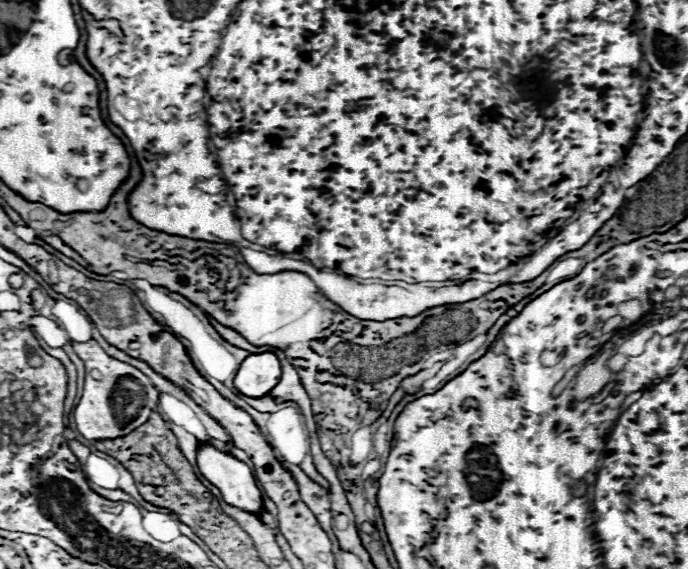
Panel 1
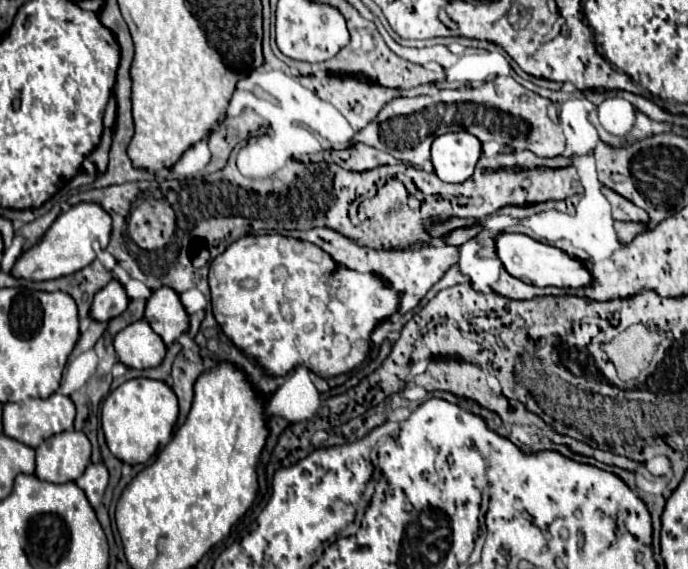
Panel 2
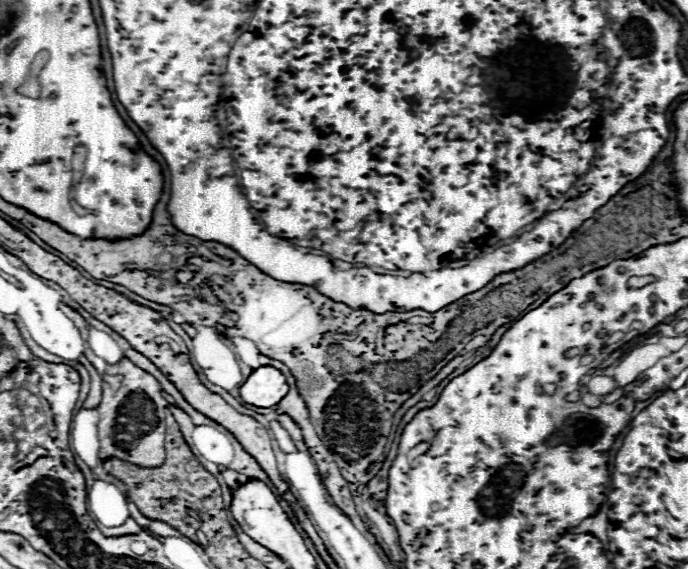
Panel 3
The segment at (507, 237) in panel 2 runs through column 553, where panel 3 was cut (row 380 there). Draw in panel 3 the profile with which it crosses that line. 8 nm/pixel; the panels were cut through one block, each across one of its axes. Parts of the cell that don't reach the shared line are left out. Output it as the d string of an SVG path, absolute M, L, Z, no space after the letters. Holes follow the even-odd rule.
M260 366L252 370L252 374L240 386L242 400L260 408L276 406L286 396L286 392L288 384L284 374L272 366Z

